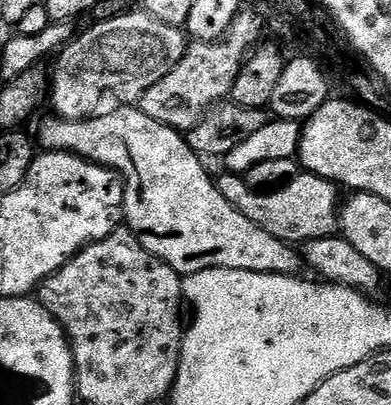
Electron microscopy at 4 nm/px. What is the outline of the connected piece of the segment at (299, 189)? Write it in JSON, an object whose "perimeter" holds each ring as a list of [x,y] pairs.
{"perimeter":[[[232,173],[218,174],[215,179],[218,189],[231,201],[243,217],[255,221],[271,237],[281,239],[290,245],[304,245],[313,239],[322,239],[328,235],[338,234],[339,231],[339,198],[337,199],[338,184],[331,179],[324,179],[318,175],[298,173],[295,181],[277,191],[253,191],[249,188],[244,178]]]}

